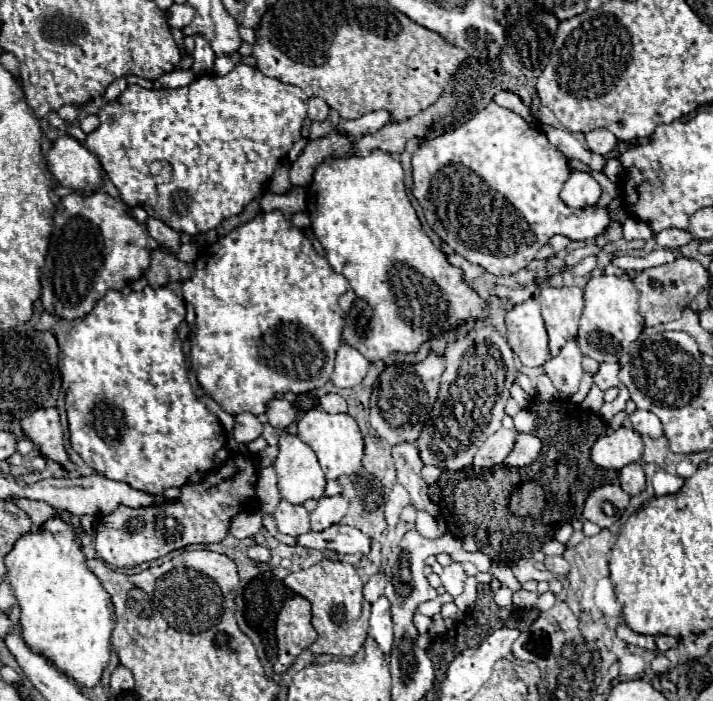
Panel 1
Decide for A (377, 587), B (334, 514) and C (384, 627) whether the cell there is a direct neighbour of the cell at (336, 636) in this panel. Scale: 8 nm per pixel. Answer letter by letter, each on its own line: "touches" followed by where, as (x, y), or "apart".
A: touches (364, 597)
B: apart
C: touches (368, 620)

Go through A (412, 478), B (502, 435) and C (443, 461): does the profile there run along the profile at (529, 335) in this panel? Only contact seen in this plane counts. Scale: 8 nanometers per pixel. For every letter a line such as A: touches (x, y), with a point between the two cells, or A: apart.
A: apart
B: apart
C: touches (510, 348)

